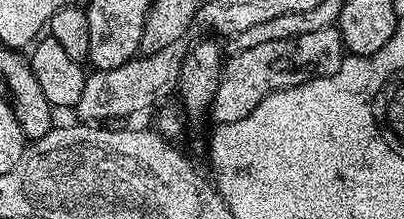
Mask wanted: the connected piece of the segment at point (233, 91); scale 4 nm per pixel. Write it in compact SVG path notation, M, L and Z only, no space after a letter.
M335 26L301 34L299 37L264 42L252 49L242 49L223 65L221 82L211 104L210 119L215 119L214 123L219 126L237 122L248 116L266 96L272 96L274 92L301 86L319 76L331 76L340 68L344 59L343 39Z

